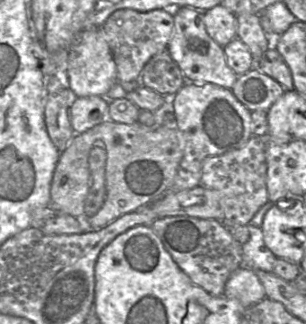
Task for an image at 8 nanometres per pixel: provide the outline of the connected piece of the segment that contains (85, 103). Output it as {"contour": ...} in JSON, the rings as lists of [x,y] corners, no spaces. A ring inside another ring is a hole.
{"contour":[[[100,96],[76,98],[70,108],[74,133],[84,133],[108,119],[109,103],[106,97]]]}

